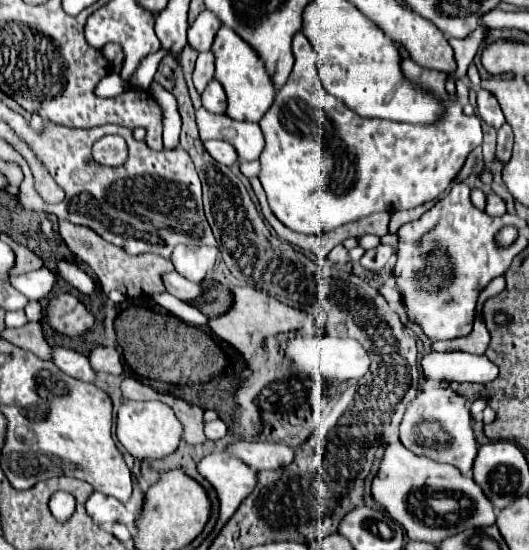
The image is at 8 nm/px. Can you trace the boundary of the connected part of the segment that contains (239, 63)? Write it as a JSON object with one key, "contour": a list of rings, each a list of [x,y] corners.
{"contour":[[[220,26],[216,32],[212,52],[216,58],[216,80],[224,86],[228,96],[228,118],[238,122],[260,122],[270,104],[274,102],[274,86],[258,58],[258,54],[236,36],[236,32],[228,26]]]}

